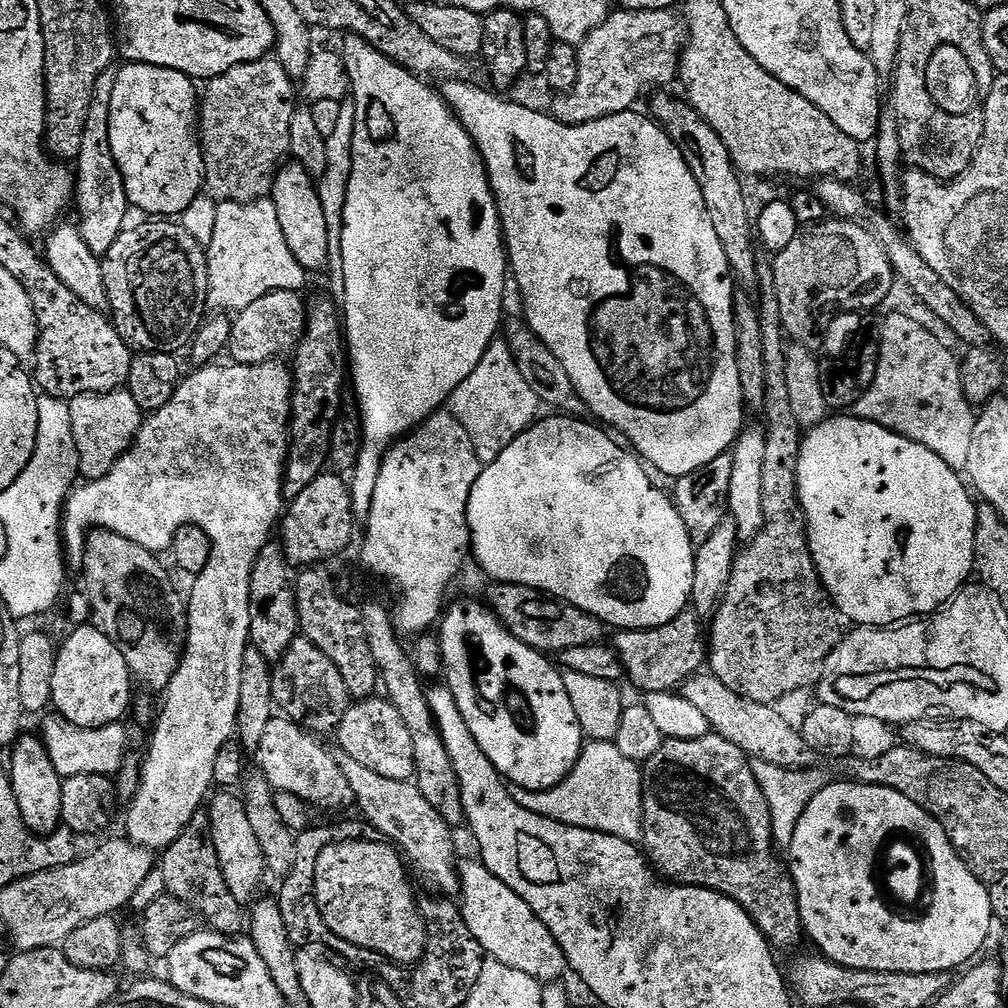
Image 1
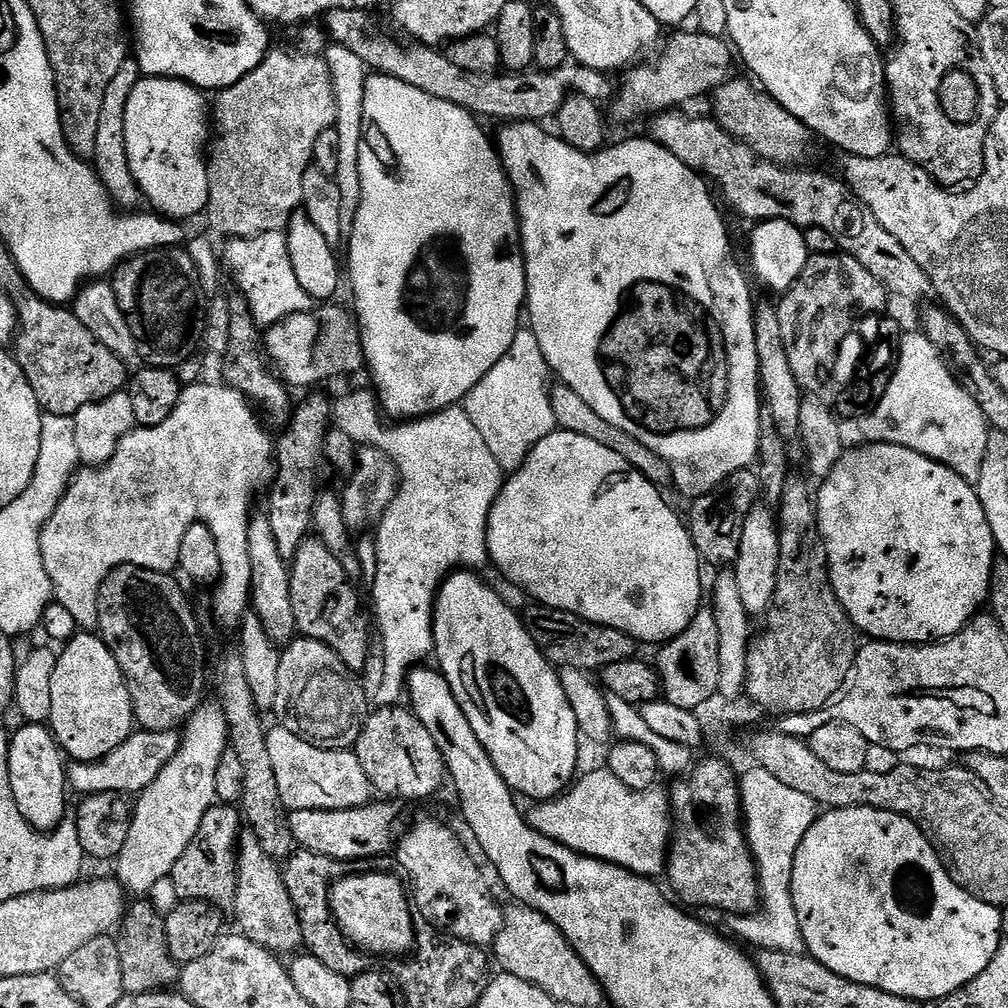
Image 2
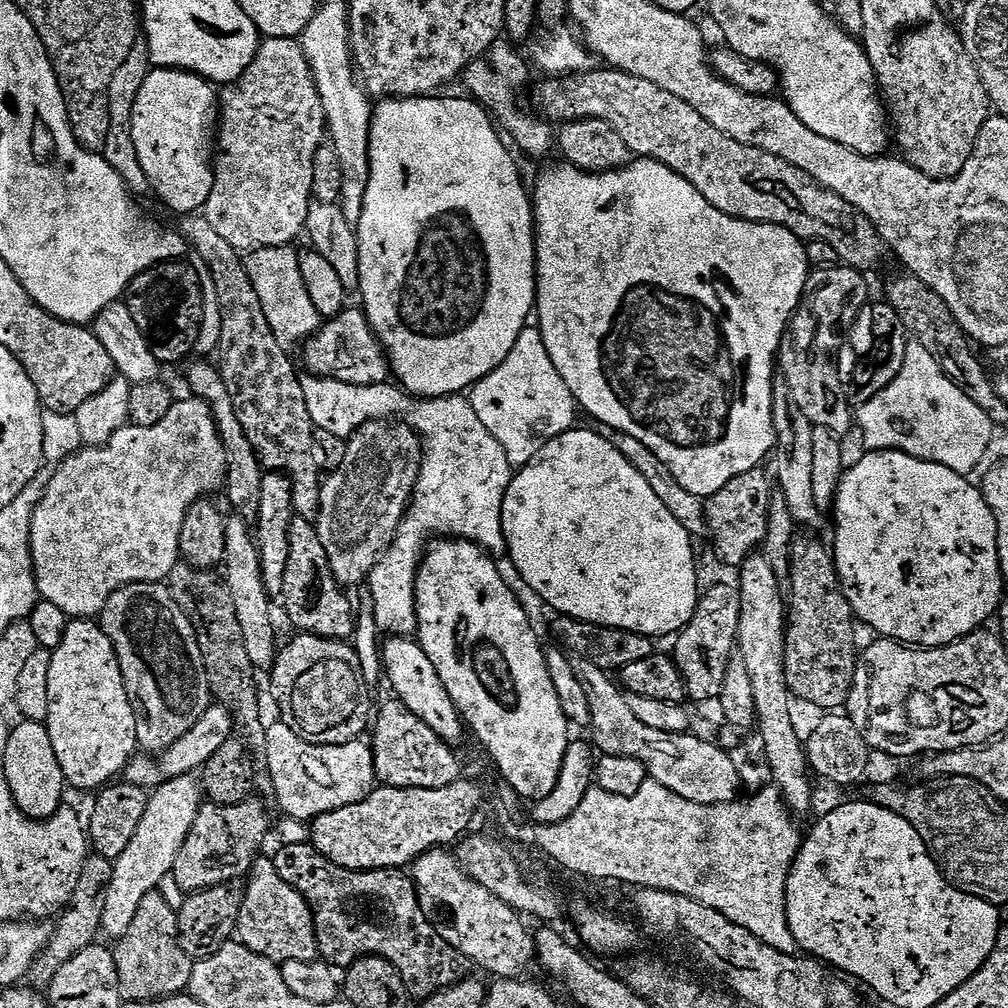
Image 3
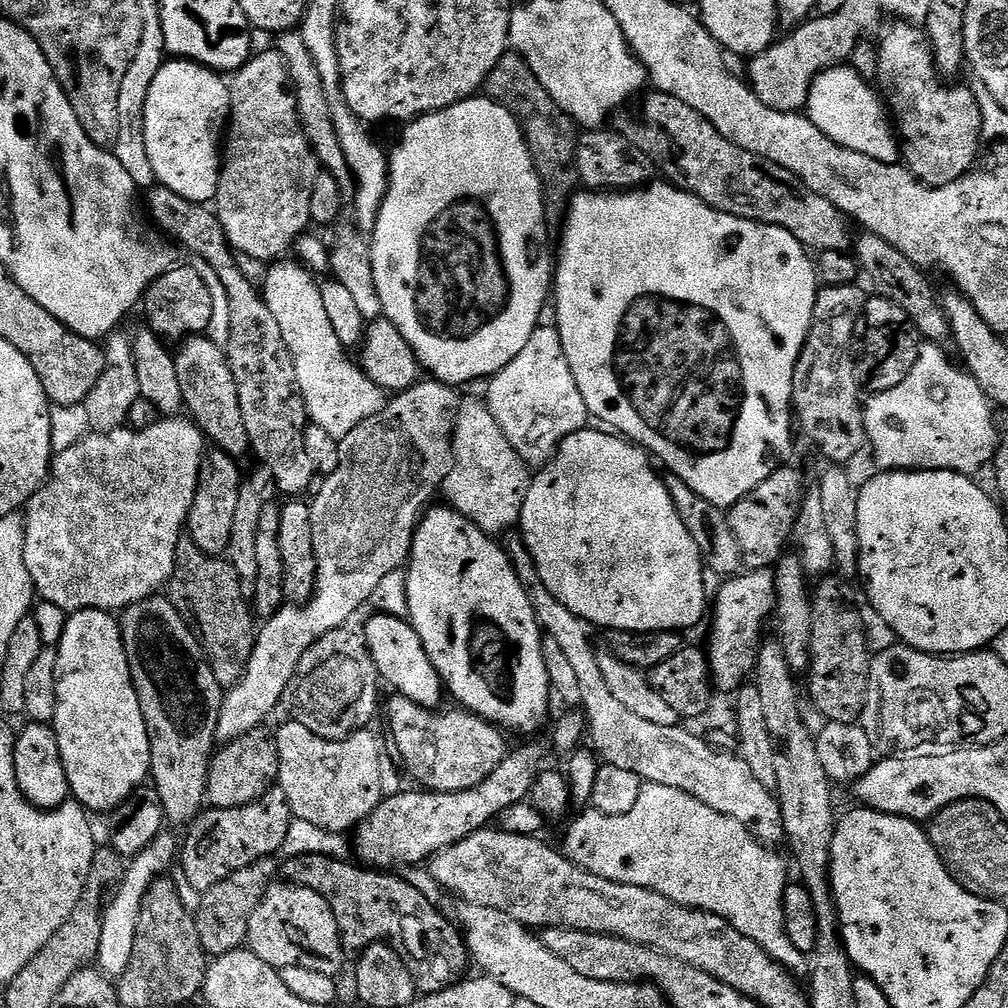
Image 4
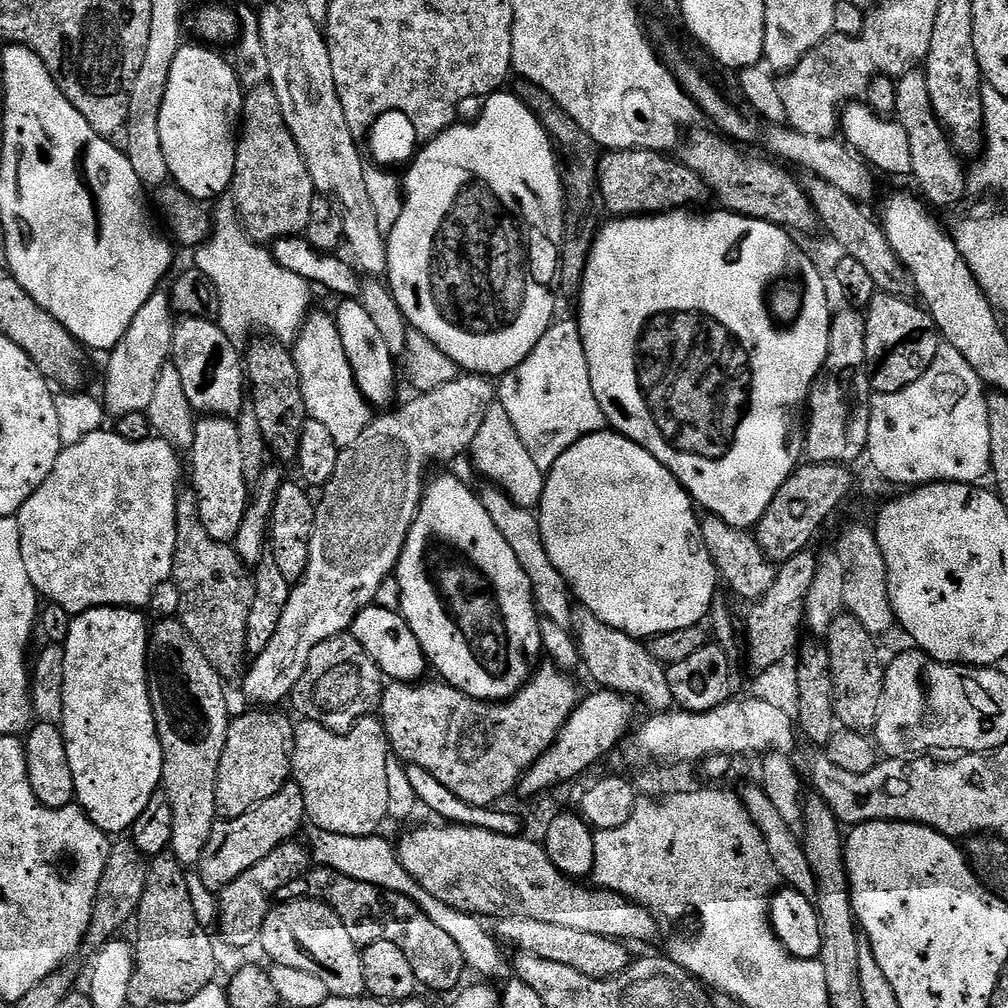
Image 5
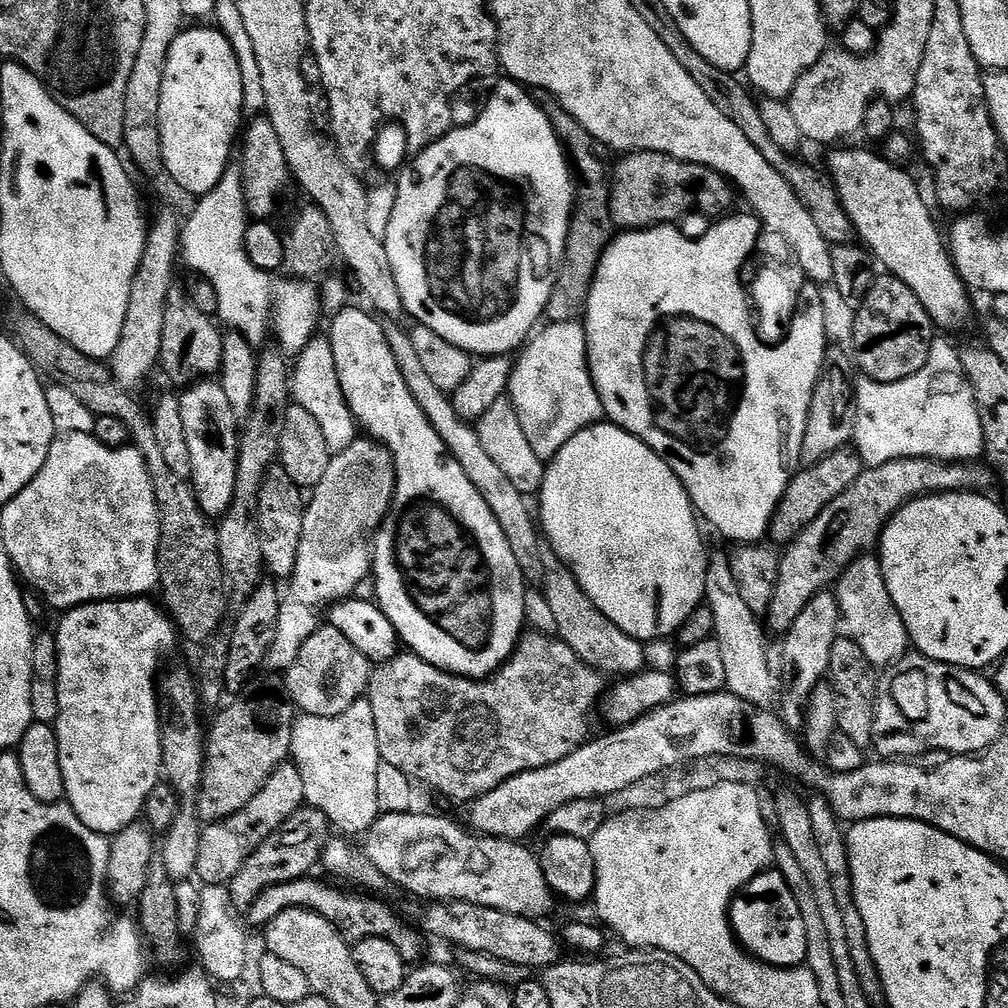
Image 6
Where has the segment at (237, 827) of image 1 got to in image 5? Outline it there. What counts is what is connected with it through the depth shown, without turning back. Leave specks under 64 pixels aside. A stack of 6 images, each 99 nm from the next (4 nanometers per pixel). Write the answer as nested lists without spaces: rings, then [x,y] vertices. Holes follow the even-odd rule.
[[[316,898],[296,899],[300,900],[288,900],[277,908],[269,907],[259,921],[260,944],[269,961],[316,975],[333,996],[364,996],[361,949],[357,941],[352,939],[346,926],[342,926],[338,914],[334,914],[327,904]]]

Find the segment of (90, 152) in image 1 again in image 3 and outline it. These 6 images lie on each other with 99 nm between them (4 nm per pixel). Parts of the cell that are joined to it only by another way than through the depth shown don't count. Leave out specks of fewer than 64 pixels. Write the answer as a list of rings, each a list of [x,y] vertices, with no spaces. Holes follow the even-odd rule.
[[[137,43],[136,49],[126,58],[122,70],[114,74],[114,82],[110,82],[108,97],[110,98],[110,134],[106,138],[106,146],[103,150],[103,158],[118,170],[122,182],[127,186],[133,197],[149,195],[152,192],[152,184],[146,178],[146,170],[142,170],[142,162],[138,162],[138,150],[134,148],[134,134],[132,133],[132,115],[134,114],[134,102],[138,98],[138,90],[146,82],[150,71],[150,57],[147,43]]]

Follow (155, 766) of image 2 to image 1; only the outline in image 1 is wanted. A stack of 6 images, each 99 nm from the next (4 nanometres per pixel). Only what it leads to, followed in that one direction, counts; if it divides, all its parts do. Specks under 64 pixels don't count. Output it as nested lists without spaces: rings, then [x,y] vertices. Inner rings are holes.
[[[59,714],[47,717],[42,739],[54,762],[54,770],[64,780],[90,779],[92,777],[116,778],[126,766],[128,756],[128,736],[120,724],[112,724],[103,730],[75,728],[71,722]]]

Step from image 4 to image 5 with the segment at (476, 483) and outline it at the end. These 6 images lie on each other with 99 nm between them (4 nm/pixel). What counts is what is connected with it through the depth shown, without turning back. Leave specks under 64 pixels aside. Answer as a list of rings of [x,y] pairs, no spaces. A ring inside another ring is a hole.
[[[489,411],[475,429],[470,441],[472,464],[488,479],[485,481],[491,482],[501,492],[505,492],[514,503],[531,509],[540,499],[546,479],[545,473],[542,468],[540,472],[539,466],[536,465],[537,457],[529,452],[516,436],[516,431],[504,411],[495,411]]]

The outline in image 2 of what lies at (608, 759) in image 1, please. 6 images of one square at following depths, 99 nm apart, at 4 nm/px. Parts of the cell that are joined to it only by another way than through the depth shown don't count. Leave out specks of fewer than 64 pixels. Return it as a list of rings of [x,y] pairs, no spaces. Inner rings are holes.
[[[607,770],[582,776],[555,800],[539,805],[541,814],[548,816],[546,835],[584,856],[605,860],[639,876],[659,877],[659,872],[665,871],[670,847],[669,797],[656,786],[635,792]]]

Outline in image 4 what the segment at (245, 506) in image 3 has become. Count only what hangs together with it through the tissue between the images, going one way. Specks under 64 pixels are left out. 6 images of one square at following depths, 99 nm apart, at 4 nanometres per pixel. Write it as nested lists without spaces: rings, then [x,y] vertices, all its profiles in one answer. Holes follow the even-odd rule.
[[[207,335],[189,336],[175,349],[178,386],[182,386],[184,408],[193,424],[212,440],[217,449],[227,456],[241,458],[248,456],[250,449],[242,409],[239,405],[238,391],[234,375],[230,372],[227,354],[223,347],[209,340]]]

